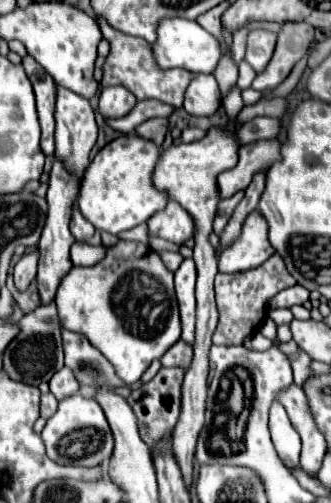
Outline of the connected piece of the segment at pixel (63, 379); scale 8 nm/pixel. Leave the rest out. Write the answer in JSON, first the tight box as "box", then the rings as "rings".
{"box":[49,368,79,400],"rings":[[[61,368],[61,370],[55,372],[55,376],[51,378],[49,388],[51,388],[51,392],[53,392],[53,396],[55,396],[57,400],[63,400],[63,398],[67,398],[67,396],[77,394],[79,382],[75,380],[75,376],[73,376],[73,372],[71,372],[69,368]]]}

